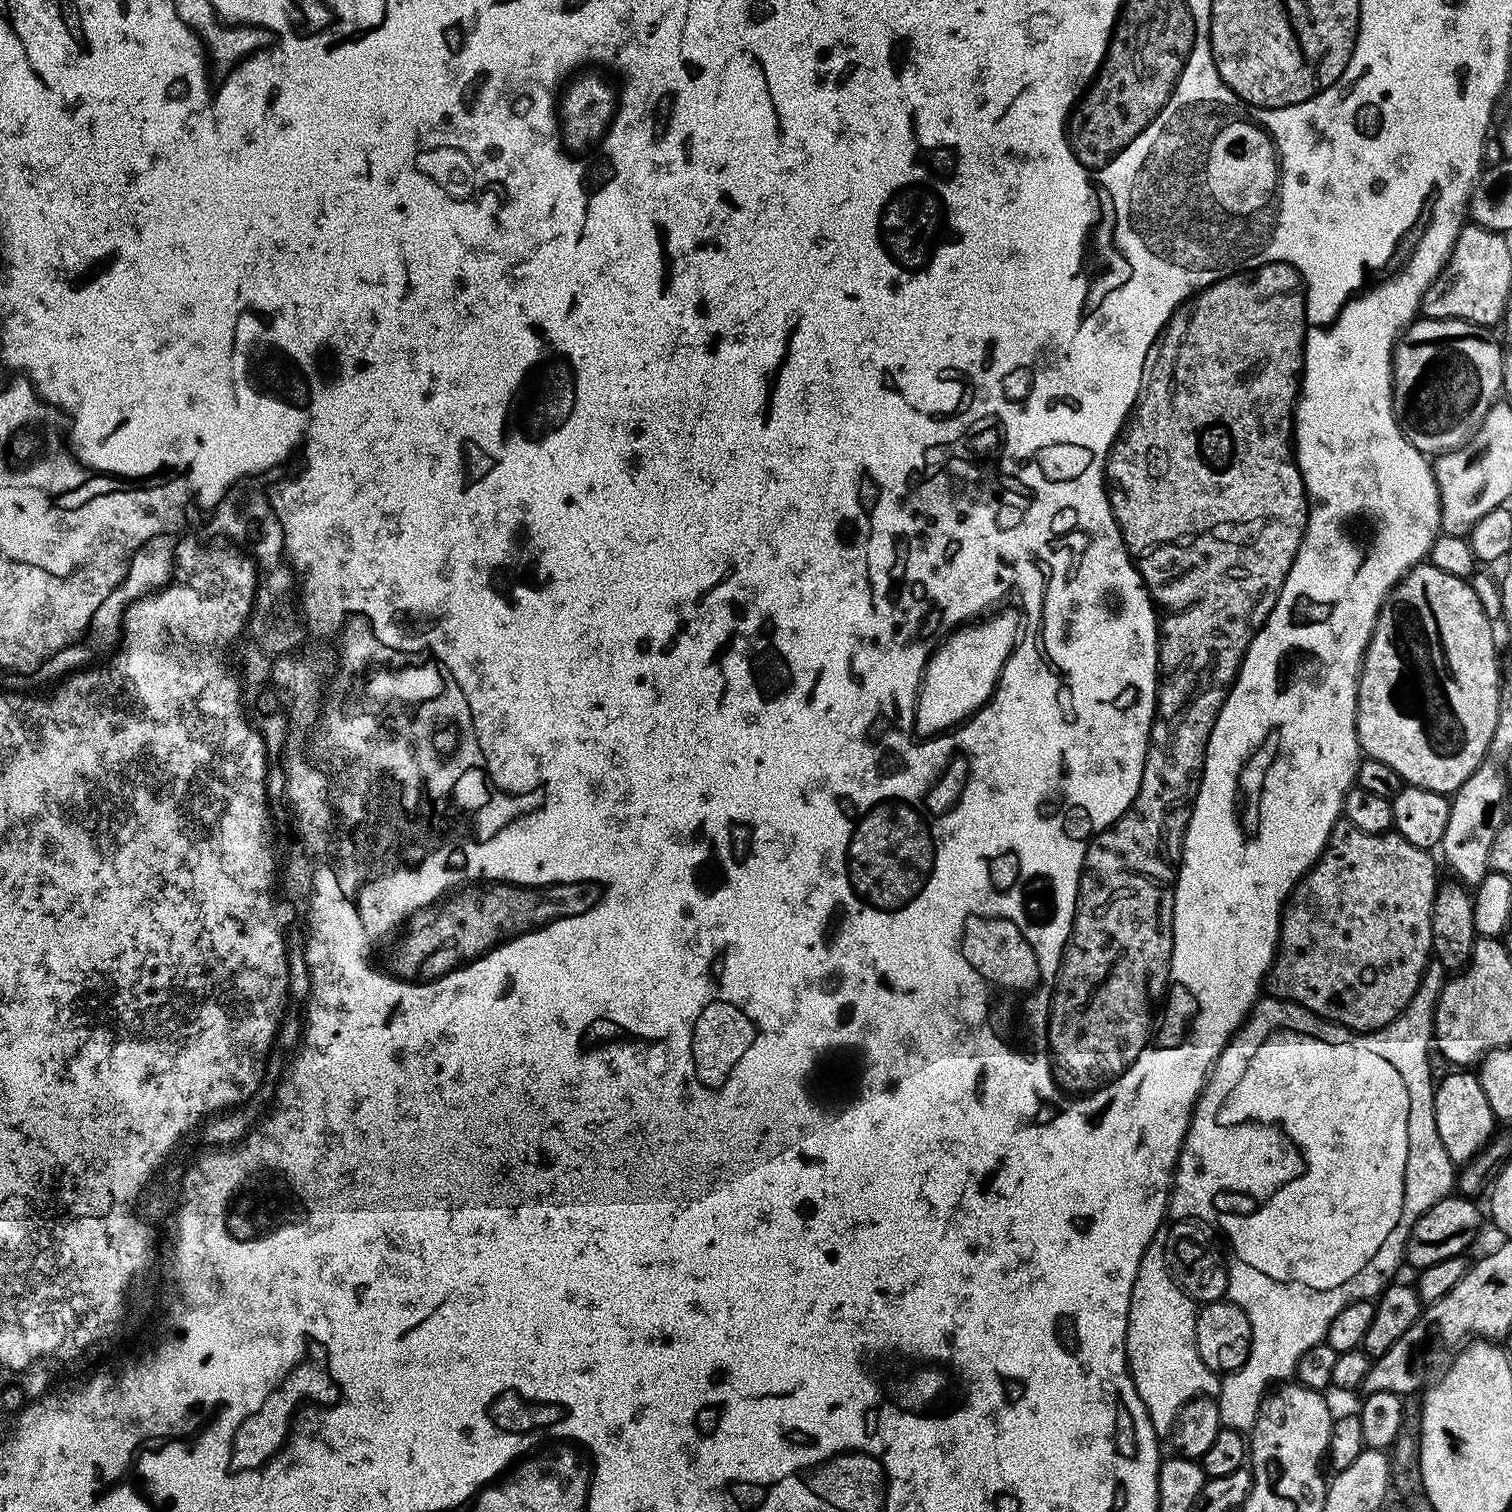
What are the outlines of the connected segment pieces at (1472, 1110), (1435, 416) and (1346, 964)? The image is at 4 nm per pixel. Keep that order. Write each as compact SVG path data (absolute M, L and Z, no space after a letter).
M1452 1070L1449 1076L1439 1077L1432 1097L1434 1098L1434 1126L1438 1130L1438 1138L1442 1138L1442 1146L1446 1146L1446 1154L1453 1165L1471 1164L1493 1139L1498 1128L1494 1110L1490 1110L1490 1102L1486 1098L1486 1090L1482 1090L1480 1077L1472 1070Z
M1417 318L1404 329L1399 340L1396 341L1396 348L1392 351L1392 409L1396 415L1398 426L1412 445L1419 452L1425 454L1439 454L1441 452L1453 452L1471 440L1476 433L1480 423L1486 418L1486 414L1497 403L1502 392L1502 362L1504 361L1505 349L1500 348L1496 340L1491 340L1487 336L1485 329L1478 324L1471 324L1465 320L1430 320L1427 318Z
M1337 820L1315 866L1298 881L1284 903L1284 912L1280 916L1280 942L1276 949L1276 958L1266 977L1267 995L1277 1000L1300 1004L1323 1020L1341 1024L1343 1028L1350 1028L1353 1032L1374 1032L1377 1028L1385 1028L1390 1022L1394 1022L1394 1018L1398 1018L1402 1010L1406 1010L1410 998L1414 998L1421 978L1428 971L1428 962L1433 959L1432 907L1438 879L1436 880L1436 864L1432 861L1432 855L1431 851L1406 842L1406 838L1402 838L1395 831L1366 834L1366 830L1358 830L1358 826L1354 826L1349 820Z

